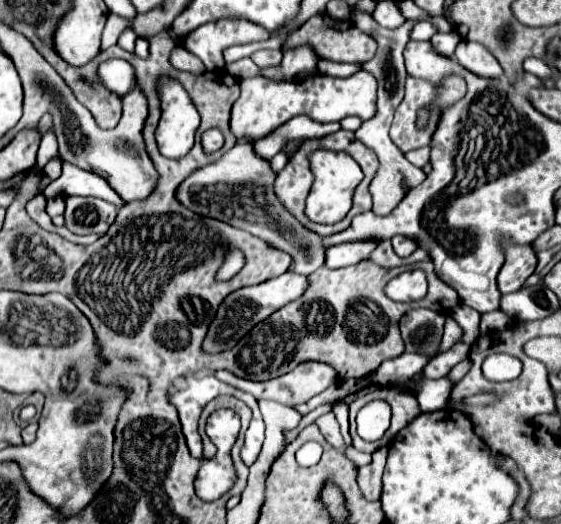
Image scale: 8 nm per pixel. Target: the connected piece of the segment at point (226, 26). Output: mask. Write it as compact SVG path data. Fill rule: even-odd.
M218 20L208 22L208 26L200 26L192 30L182 46L194 52L206 66L206 70L222 68L222 50L234 44L248 44L268 40L270 32L262 26L244 20Z

